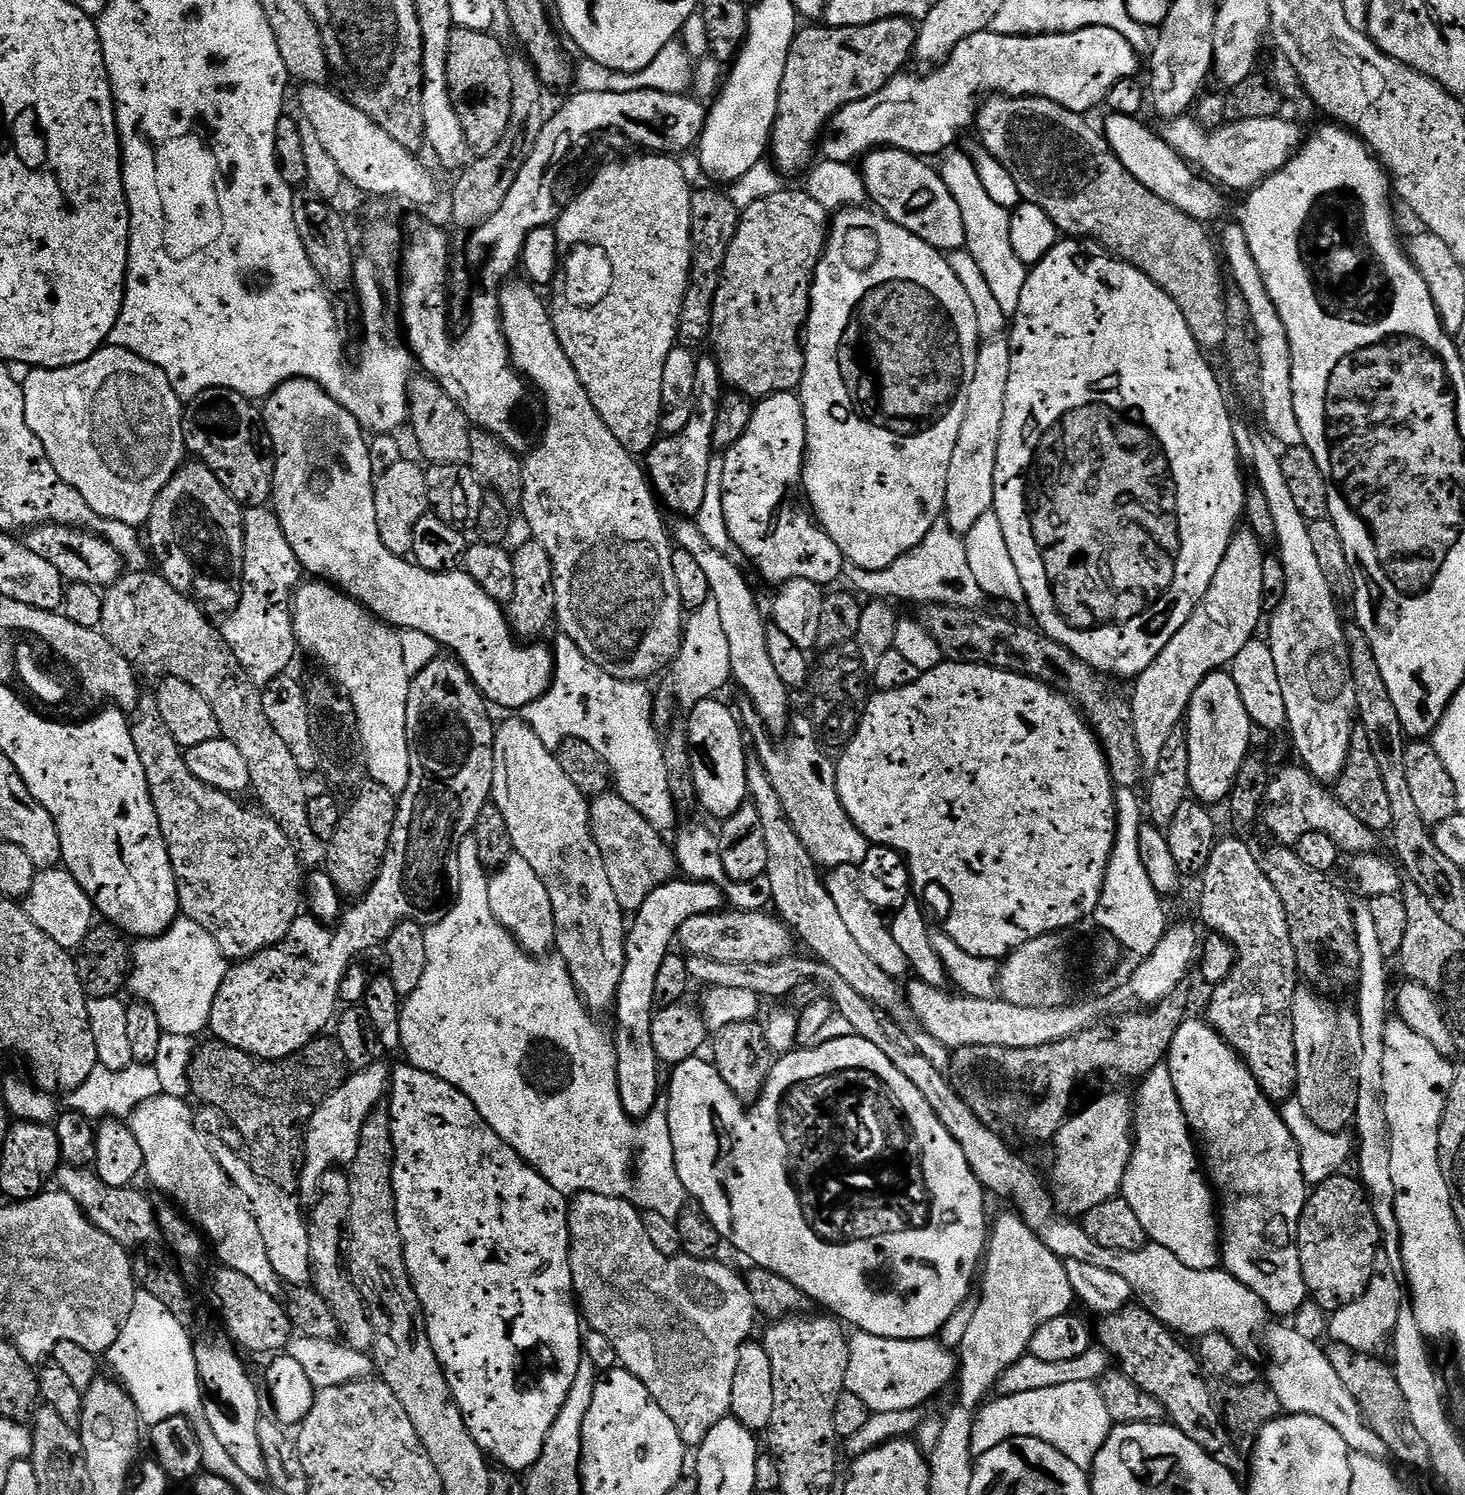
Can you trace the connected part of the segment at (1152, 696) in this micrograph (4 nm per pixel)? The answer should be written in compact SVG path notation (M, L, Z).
M1237 531L1222 558L1222 566L1218 566L1218 574L1214 574L1214 582L1210 582L1206 594L1190 614L1186 626L1182 626L1182 630L1178 630L1178 634L1170 638L1166 650L1162 650L1162 654L1154 658L1152 665L1143 674L1135 677L1136 689L1130 692L1132 729L1134 738L1138 742L1145 773L1154 773L1158 764L1162 762L1162 750L1166 750L1166 742L1170 742L1170 734L1174 734L1187 717L1188 707L1194 698L1194 690L1198 690L1201 682L1212 672L1227 669L1235 661L1236 655L1248 644L1253 643L1255 636L1252 635L1260 624L1260 615L1265 615L1266 612L1262 590L1262 566L1266 549L1260 544L1263 544L1261 537L1255 532Z

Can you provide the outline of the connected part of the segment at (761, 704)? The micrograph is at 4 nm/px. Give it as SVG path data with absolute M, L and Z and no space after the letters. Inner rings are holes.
M684 518L679 521L676 532L674 528L674 544L676 548L684 548L694 558L698 558L698 566L702 566L702 571L706 573L706 582L710 582L711 597L718 602L719 613L723 621L724 633L727 635L727 641L730 642L730 666L732 667L731 679L737 684L746 695L752 699L752 704L756 707L756 712L760 715L760 720L773 732L773 737L780 736L790 728L790 717L792 712L792 700L790 690L786 682L778 676L778 670L774 667L774 661L770 658L770 646L768 645L769 625L766 623L766 616L760 613L760 604L756 601L756 596L752 593L752 588L748 585L746 577L740 573L740 568L731 560L732 556L710 548L699 532L699 526L691 519Z

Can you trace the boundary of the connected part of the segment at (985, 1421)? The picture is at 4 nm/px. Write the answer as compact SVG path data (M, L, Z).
M1070 1382L1066 1386L1050 1386L1050 1390L1030 1390L1030 1394L997 1395L995 1399L989 1399L975 1413L972 1422L973 1457L994 1450L994 1446L1010 1438L1025 1436L1054 1446L1066 1454L1074 1466L1088 1470L1114 1427L1106 1402L1093 1382Z

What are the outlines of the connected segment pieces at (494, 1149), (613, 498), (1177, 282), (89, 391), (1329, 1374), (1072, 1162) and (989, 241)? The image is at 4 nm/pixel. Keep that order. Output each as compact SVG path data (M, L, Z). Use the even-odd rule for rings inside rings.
M404 1062L401 1068L393 1067L390 1072L390 1100L387 1105L392 1115L392 1141L394 1159L392 1160L392 1185L396 1195L396 1217L398 1230L404 1243L404 1257L418 1302L424 1311L424 1321L428 1327L430 1346L444 1368L452 1397L464 1416L466 1426L477 1446L499 1467L512 1474L527 1473L535 1466L542 1454L546 1434L554 1426L554 1418L562 1410L576 1377L582 1371L582 1316L572 1290L570 1274L570 1238L568 1237L569 1201L542 1174L531 1168L507 1142L478 1114L474 1102L466 1094L459 1092L450 1082L434 1074L426 1074L414 1065Z
M519 278L520 280L513 279L511 282L505 283L501 287L500 294L500 320L504 323L504 337L508 343L508 352L512 356L512 364L516 367L517 372L529 381L537 393L542 397L544 402L544 410L546 413L546 423L544 425L544 435L540 437L535 448L531 452L527 453L526 459L523 461L524 465L524 493L522 494L522 511L524 516L528 519L528 528L530 531L531 539L537 540L542 546L546 546L546 552L550 554L552 559L552 565L554 566L554 590L556 591L556 619L555 623L560 624L559 631L565 636L569 636L571 640L578 646L578 650L582 650L582 654L586 654L586 658L590 658L590 662L594 662L594 666L598 666L602 670L606 670L606 674L610 674L614 678L619 680L638 680L641 682L651 681L651 676L659 677L661 673L665 671L673 663L677 656L680 655L680 648L683 646L684 629L686 623L686 609L682 598L678 594L678 582L674 582L674 562L672 561L672 554L674 551L673 541L670 539L670 532L664 529L664 520L660 517L661 509L658 507L657 497L652 491L652 485L646 475L645 469L642 467L641 461L632 453L625 450L622 446L622 442L618 442L618 438L614 438L614 434L610 434L610 430L606 426L606 422L602 422L602 418L598 414L598 410L594 410L594 402L590 402L590 394L586 394L586 386L582 386L582 382L578 378L578 374L574 370L574 366L570 362L570 358L566 358L566 350L562 350L562 342L558 342L558 334L554 330L554 322L552 321L552 314L549 305L539 296L537 285L529 282L527 279Z
M992 94L981 103L974 128L980 131L979 142L1014 178L1022 201L1046 210L1057 233L1068 238L1083 238L1097 245L1100 243L1105 253L1142 270L1142 274L1149 276L1158 287L1166 290L1166 294L1170 294L1170 298L1174 298L1178 310L1182 310L1182 318L1186 318L1186 326L1190 326L1190 334L1194 334L1201 349L1223 349L1228 329L1224 305L1226 280L1224 284L1220 277L1222 260L1217 245L1214 240L1212 245L1204 229L1207 227L1170 206L1170 202L1162 202L1158 194L1150 194L1150 190L1146 190L1146 186L1142 186L1142 182L1118 162L1103 135L1097 129L1095 132L1084 120L1087 119L1081 113L1066 110L1046 98Z
M111 346L99 348L86 362L69 368L32 368L29 373L22 380L26 426L42 442L62 482L74 486L94 514L133 526L147 525L162 486L174 478L186 460L182 434L184 404L170 378L138 354Z
M1280 1322L1277 1328L1267 1329L1268 1337L1264 1344L1268 1347L1268 1356L1272 1359L1272 1365L1268 1368L1266 1383L1268 1387L1278 1394L1278 1402L1285 1413L1294 1415L1312 1415L1328 1422L1330 1426L1342 1434L1349 1452L1361 1452L1381 1458L1389 1455L1386 1442L1370 1430L1370 1426L1364 1421L1362 1410L1358 1402L1342 1386L1342 1378L1330 1366L1330 1358L1323 1347L1319 1348L1308 1336L1303 1336L1296 1328L1287 1328L1287 1323Z
M1112 1092L1078 1112L1069 1115L1055 1134L1056 1161L1052 1164L1051 1183L1054 1188L1056 1183L1057 1193L1072 1199L1070 1211L1083 1214L1121 1195L1134 1143L1134 1100L1131 1095Z
M958 150L958 152L955 152L953 151L947 157L949 160L945 162L944 168L942 167L942 175L950 194L954 198L954 202L958 202L958 210L962 210L962 222L966 226L966 234L968 235L967 251L971 252L974 262L979 264L988 266L991 265L991 260L1001 260L1002 263L1009 264L1012 267L1012 276L993 275L991 282L992 287L999 290L996 293L998 303L1005 310L1015 309L1016 303L1020 301L1022 286L1026 286L1029 269L1016 257L1010 246L1010 238L1008 237L1010 212L1002 206L998 206L986 194L971 158L965 155L963 151ZM1008 288L1012 288L1012 292Z

